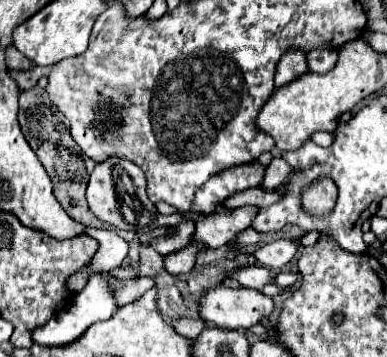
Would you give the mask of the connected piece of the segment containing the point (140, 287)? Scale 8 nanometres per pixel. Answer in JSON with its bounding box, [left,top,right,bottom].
[117,278,147,306]

